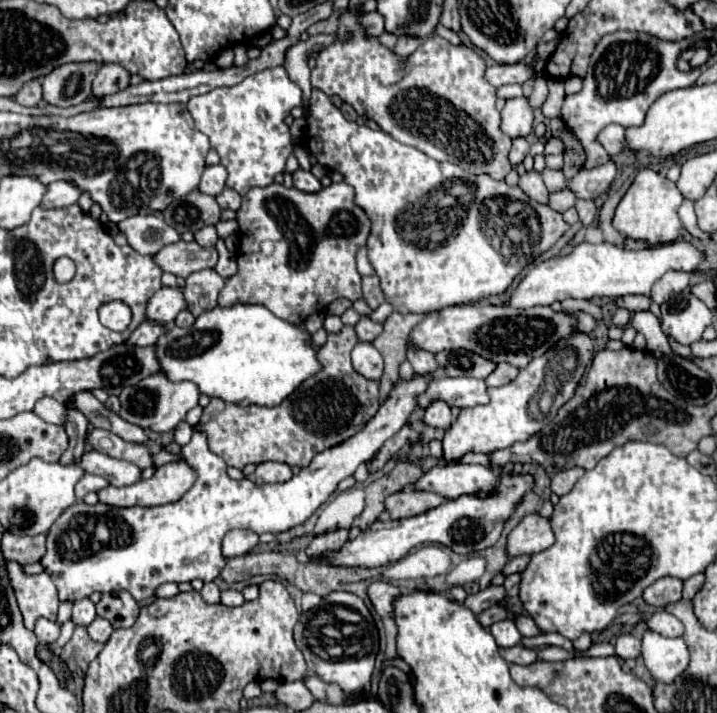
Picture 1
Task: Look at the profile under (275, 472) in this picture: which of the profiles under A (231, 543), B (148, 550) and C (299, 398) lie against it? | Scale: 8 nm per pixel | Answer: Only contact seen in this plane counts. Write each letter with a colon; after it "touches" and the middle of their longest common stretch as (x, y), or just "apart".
A: apart
B: touches (272, 482)
C: touches (276, 460)

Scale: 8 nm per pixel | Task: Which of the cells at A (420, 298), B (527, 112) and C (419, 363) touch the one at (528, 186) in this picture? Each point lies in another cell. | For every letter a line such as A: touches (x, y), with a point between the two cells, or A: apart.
A: touches (529, 196)
B: apart
C: apart

